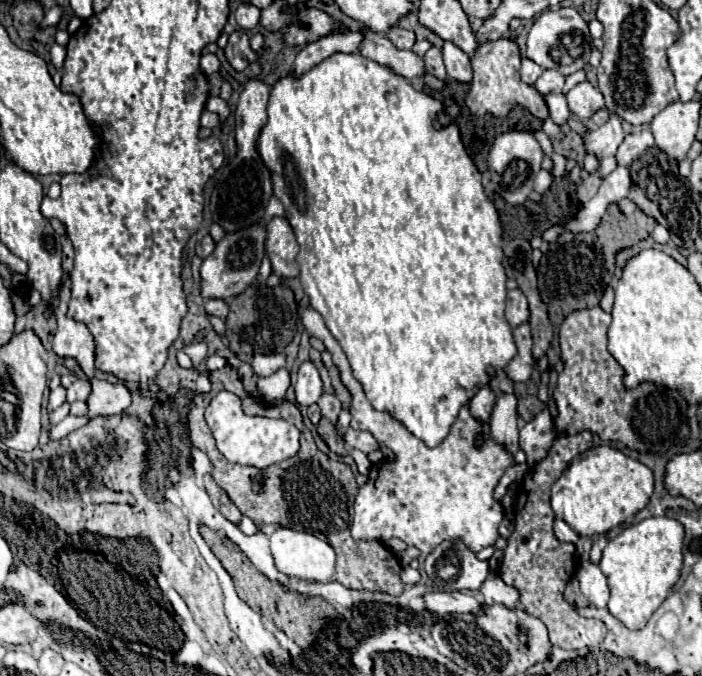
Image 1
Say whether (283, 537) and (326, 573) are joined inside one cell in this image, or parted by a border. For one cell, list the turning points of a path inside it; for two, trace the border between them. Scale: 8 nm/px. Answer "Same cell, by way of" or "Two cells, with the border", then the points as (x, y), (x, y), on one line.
Same cell, by way of (308, 562)

